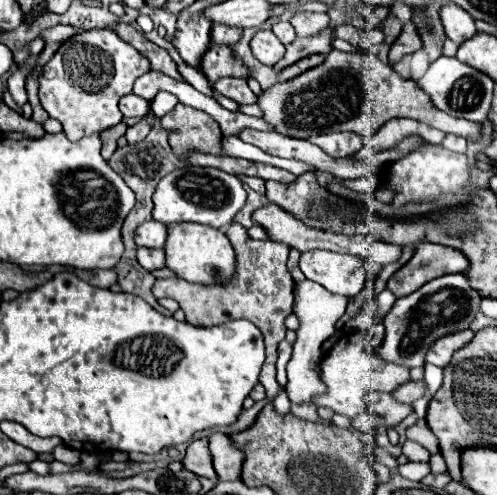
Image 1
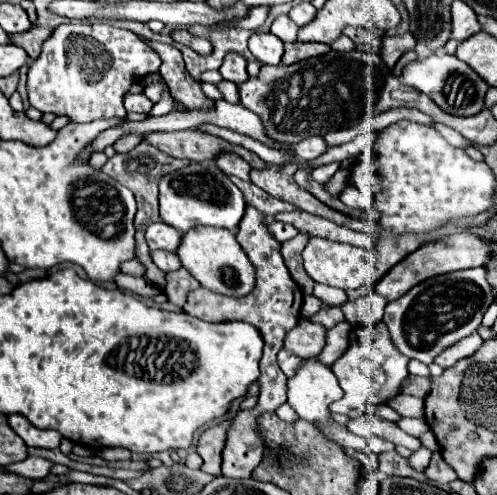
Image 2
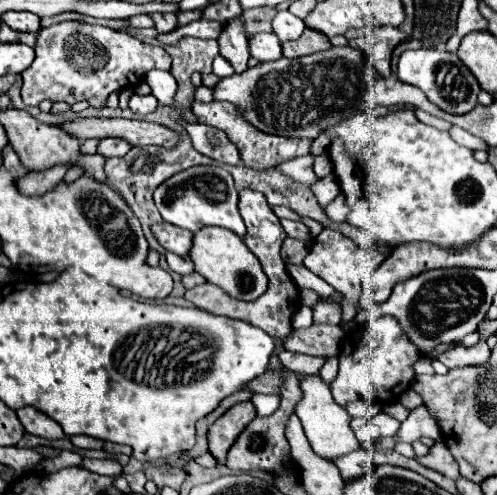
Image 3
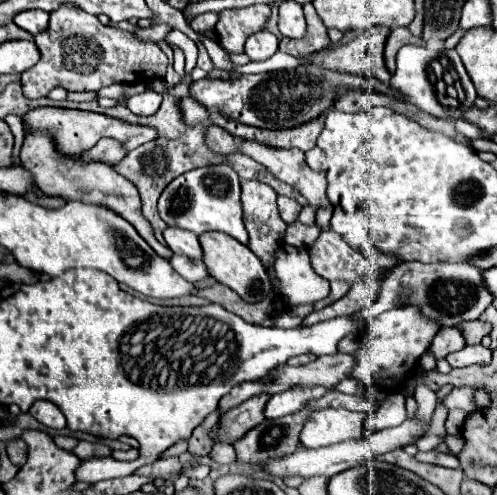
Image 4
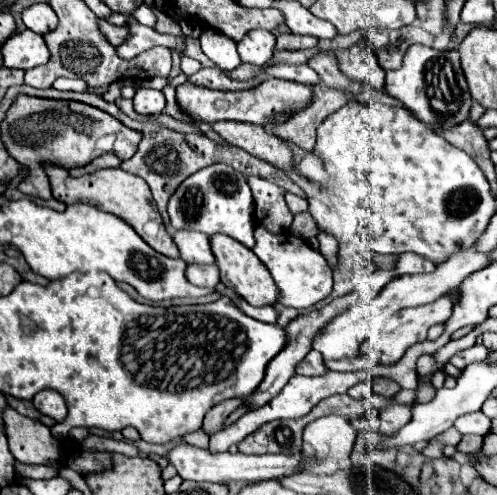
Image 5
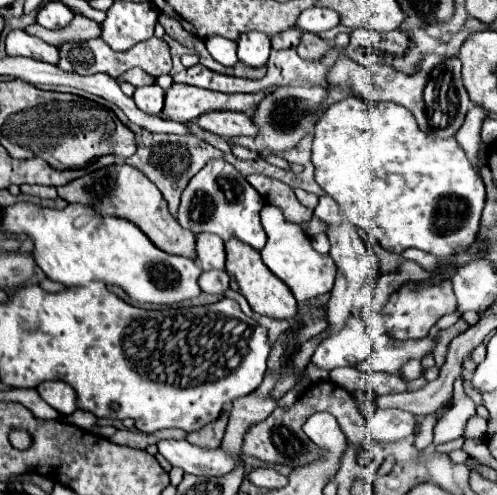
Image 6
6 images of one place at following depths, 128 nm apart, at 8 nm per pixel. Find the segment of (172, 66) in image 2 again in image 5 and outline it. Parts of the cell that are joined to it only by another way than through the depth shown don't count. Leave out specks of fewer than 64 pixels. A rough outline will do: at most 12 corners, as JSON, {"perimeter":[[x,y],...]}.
{"perimeter":[[316,85],[310,104],[286,124],[278,138],[312,150],[318,124],[351,101],[345,91]]}

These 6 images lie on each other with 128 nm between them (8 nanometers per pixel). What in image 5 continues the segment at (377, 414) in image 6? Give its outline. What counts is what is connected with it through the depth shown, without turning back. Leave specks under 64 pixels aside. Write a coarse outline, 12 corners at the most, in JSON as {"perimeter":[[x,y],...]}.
{"perimeter":[[406,406],[380,410],[380,434],[398,432],[412,412]]}

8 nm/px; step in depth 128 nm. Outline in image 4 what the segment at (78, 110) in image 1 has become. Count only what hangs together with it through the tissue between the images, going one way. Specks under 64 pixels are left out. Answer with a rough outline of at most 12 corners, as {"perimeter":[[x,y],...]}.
{"perimeter":[[72,4],[34,36],[28,98],[164,78],[158,44]]}

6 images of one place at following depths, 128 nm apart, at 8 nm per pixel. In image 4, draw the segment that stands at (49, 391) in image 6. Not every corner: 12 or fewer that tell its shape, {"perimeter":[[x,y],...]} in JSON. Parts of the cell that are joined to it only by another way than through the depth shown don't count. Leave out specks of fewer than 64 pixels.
{"perimeter":[[36,400],[30,414],[48,428],[62,430],[66,418],[50,400]]}

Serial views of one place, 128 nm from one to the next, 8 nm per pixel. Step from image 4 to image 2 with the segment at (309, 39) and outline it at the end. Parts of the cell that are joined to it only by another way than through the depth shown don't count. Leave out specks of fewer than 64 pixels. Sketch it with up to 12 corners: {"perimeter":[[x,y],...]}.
{"perimeter":[[286,44],[282,62],[294,64],[326,54],[328,44]]}

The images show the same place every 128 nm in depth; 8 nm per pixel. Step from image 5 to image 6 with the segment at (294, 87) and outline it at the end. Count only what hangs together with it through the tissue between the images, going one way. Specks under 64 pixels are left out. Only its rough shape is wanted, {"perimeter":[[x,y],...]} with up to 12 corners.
{"perimeter":[[190,84],[166,90],[162,114],[192,122],[210,110],[252,112],[266,92],[224,94]]}

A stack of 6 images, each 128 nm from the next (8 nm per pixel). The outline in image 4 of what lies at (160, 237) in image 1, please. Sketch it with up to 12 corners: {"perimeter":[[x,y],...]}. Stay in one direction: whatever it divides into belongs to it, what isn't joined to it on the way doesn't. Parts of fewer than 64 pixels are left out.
{"perimeter":[[166,228],[164,240],[174,254],[202,260],[198,236]]}

